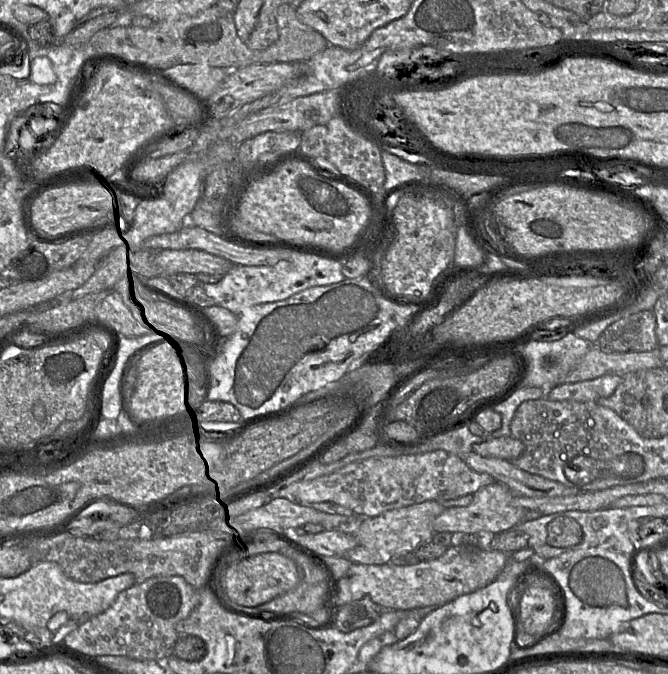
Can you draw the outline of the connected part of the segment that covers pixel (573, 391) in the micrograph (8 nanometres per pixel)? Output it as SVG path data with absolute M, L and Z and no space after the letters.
M605 374L581 382L561 383L552 388L548 398L553 401L596 402L610 397L621 382L621 377Z

